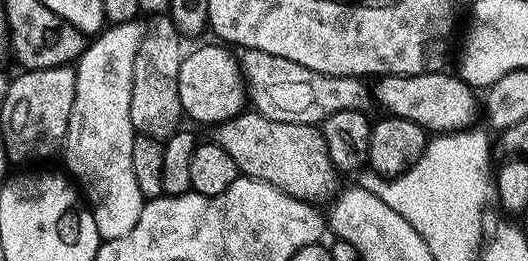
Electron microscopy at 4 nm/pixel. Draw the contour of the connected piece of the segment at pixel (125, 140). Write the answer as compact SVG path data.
M133 20L103 28L87 43L74 68L76 98L72 102L66 135L65 171L76 181L85 203L94 215L96 230L103 241L124 238L124 234L136 226L144 203L140 186L136 186L136 174L132 174L132 142L136 135L132 126L132 66L136 62L136 50L140 50L144 31L143 25L140 25L138 20Z

